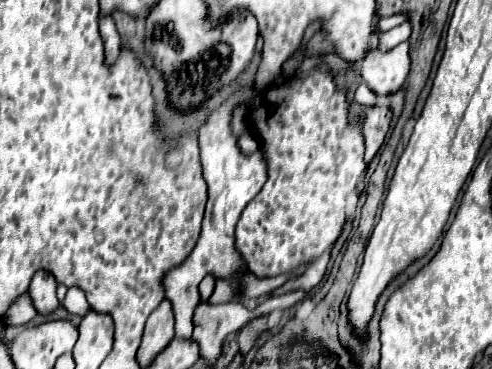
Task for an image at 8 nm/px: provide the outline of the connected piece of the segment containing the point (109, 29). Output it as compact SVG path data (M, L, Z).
M107 16L99 22L99 32L105 42L105 64L111 66L117 60L117 56L121 54L121 40L119 40L119 34L115 30L111 16Z

